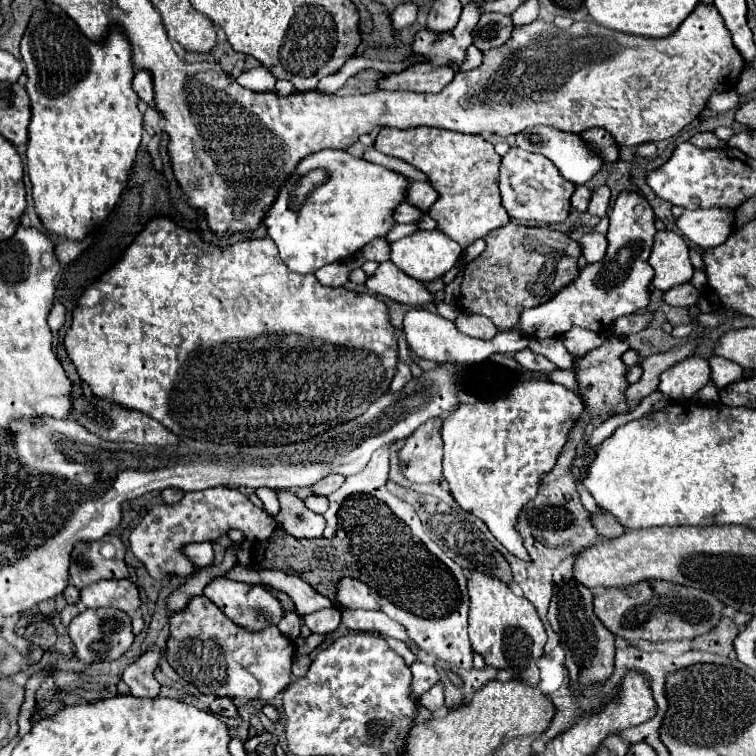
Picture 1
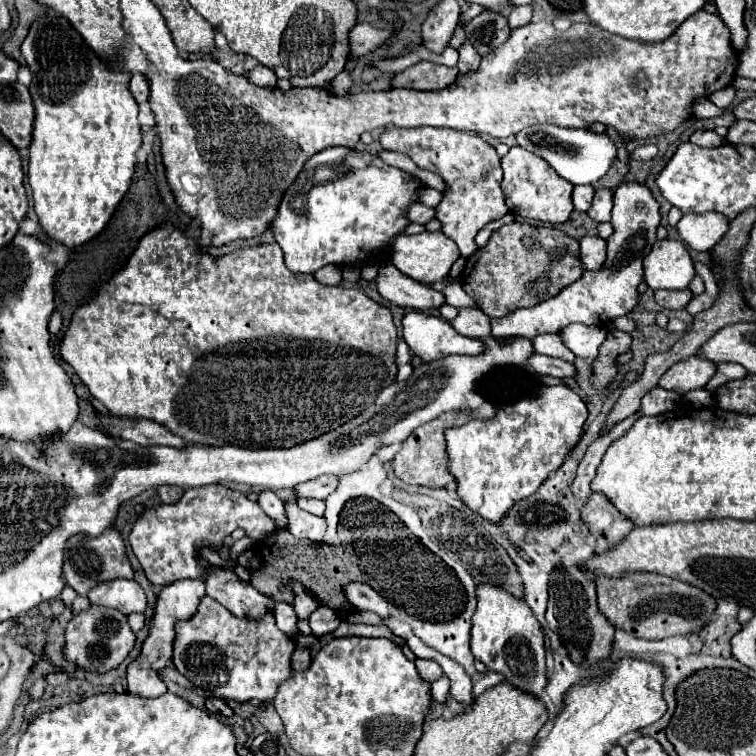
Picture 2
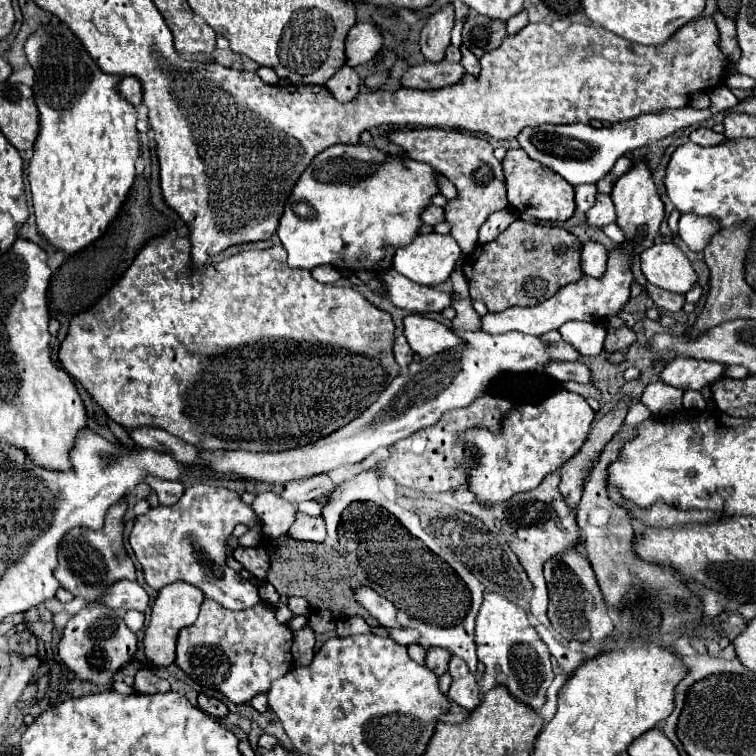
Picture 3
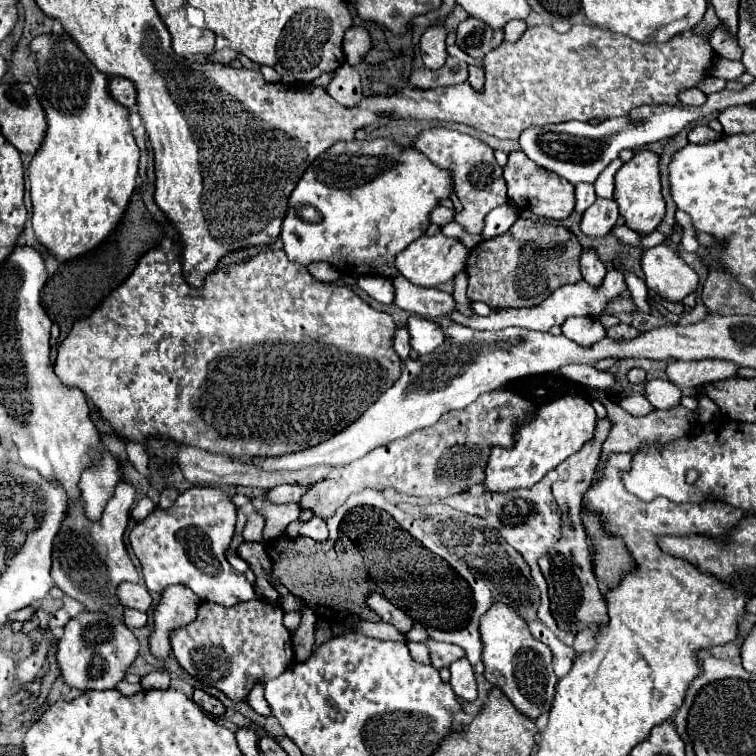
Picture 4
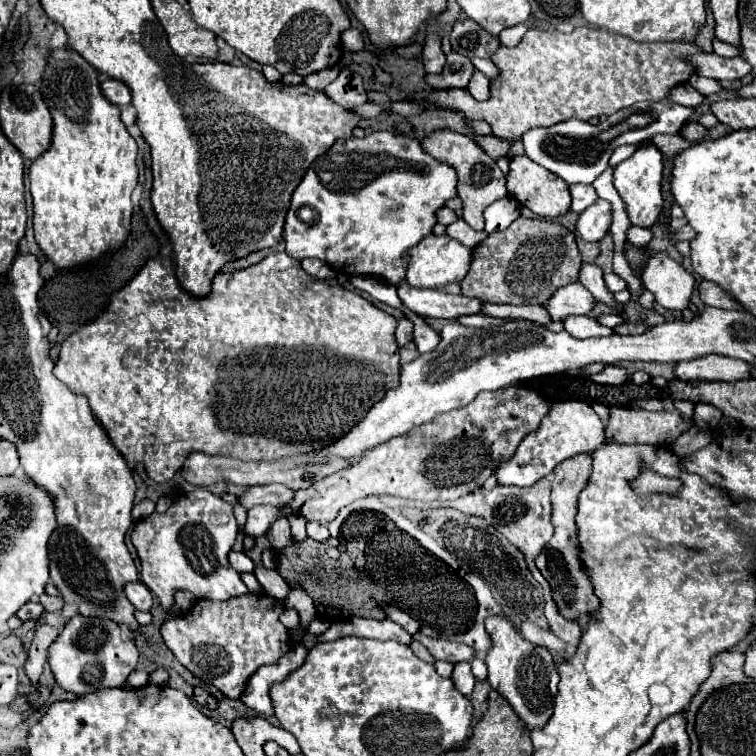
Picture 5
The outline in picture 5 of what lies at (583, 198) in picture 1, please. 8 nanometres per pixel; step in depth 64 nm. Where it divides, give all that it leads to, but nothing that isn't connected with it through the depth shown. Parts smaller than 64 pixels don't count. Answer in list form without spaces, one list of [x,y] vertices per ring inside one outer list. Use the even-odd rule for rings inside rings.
[[[586,184],[570,186],[570,194],[572,194],[572,210],[578,212],[578,214],[584,212],[598,198],[596,192],[594,192],[594,186],[586,186]]]

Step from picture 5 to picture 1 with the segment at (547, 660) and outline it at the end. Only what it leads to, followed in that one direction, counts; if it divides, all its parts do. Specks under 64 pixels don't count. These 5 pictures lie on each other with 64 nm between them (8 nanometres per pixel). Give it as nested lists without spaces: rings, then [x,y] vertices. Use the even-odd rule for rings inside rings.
[[[472,570],[468,576],[468,596],[468,624],[472,648],[484,656],[488,666],[510,668],[518,672],[514,674],[518,680],[538,686],[540,672],[536,660],[542,656],[548,636],[536,608],[524,596],[516,596],[508,584],[480,570]]]

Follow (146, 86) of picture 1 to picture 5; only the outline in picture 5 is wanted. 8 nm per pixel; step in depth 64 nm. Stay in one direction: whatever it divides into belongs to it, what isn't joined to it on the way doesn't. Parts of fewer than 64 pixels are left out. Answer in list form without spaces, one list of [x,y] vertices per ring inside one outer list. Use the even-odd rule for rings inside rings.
[[[110,78],[102,80],[102,92],[116,106],[128,106],[132,100],[130,88],[118,80],[110,80]]]

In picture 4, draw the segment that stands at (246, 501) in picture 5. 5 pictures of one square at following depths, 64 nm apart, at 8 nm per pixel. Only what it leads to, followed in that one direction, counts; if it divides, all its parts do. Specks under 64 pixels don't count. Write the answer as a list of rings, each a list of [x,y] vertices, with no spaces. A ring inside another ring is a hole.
[[[280,484],[266,492],[270,502],[286,504],[286,502],[300,502],[302,496],[312,488],[314,484]]]

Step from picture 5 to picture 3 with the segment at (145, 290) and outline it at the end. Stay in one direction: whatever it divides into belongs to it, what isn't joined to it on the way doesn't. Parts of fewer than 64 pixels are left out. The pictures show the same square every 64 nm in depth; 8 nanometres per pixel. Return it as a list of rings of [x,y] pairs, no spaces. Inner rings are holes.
[[[170,229],[162,236],[156,236],[144,244],[130,268],[122,274],[120,280],[100,298],[96,306],[86,312],[76,314],[70,320],[68,336],[60,344],[60,364],[62,368],[78,378],[78,382],[92,394],[92,398],[104,408],[104,412],[122,424],[124,428],[134,426],[162,426],[174,436],[182,438],[188,444],[204,446],[210,450],[242,448],[250,452],[278,452],[310,444],[342,424],[348,424],[360,416],[390,382],[400,374],[400,366],[394,360],[394,322],[392,316],[374,304],[370,304],[358,290],[346,286],[326,286],[312,278],[306,270],[294,270],[286,264],[286,250],[282,246],[270,246],[264,250],[244,250],[226,258],[218,264],[206,264],[196,268],[192,264],[191,243],[187,237],[178,236]]]

